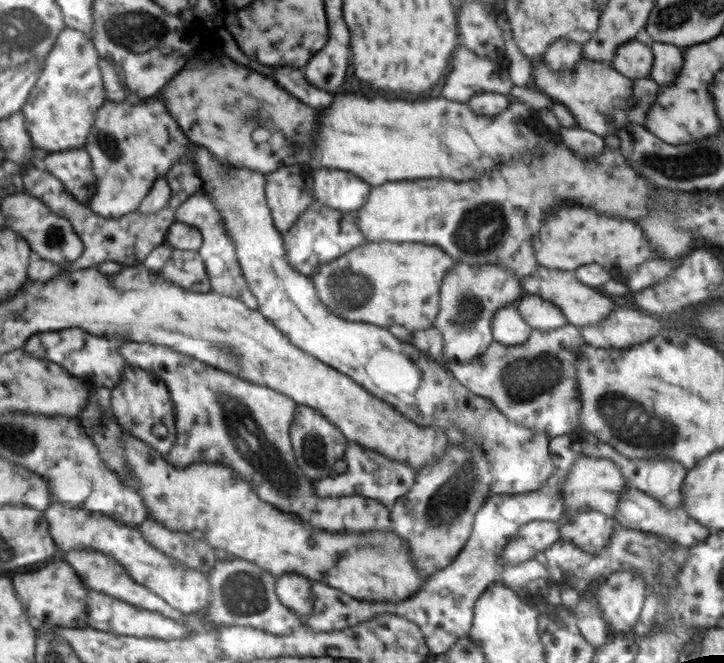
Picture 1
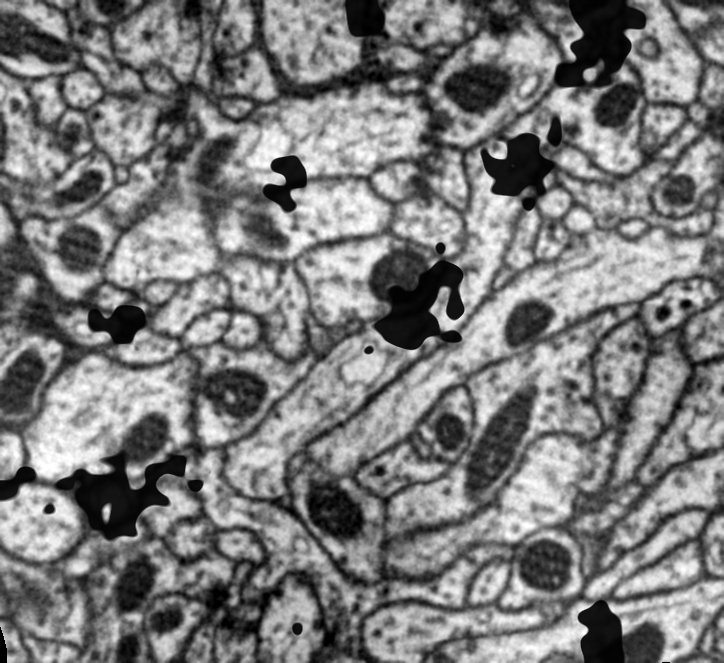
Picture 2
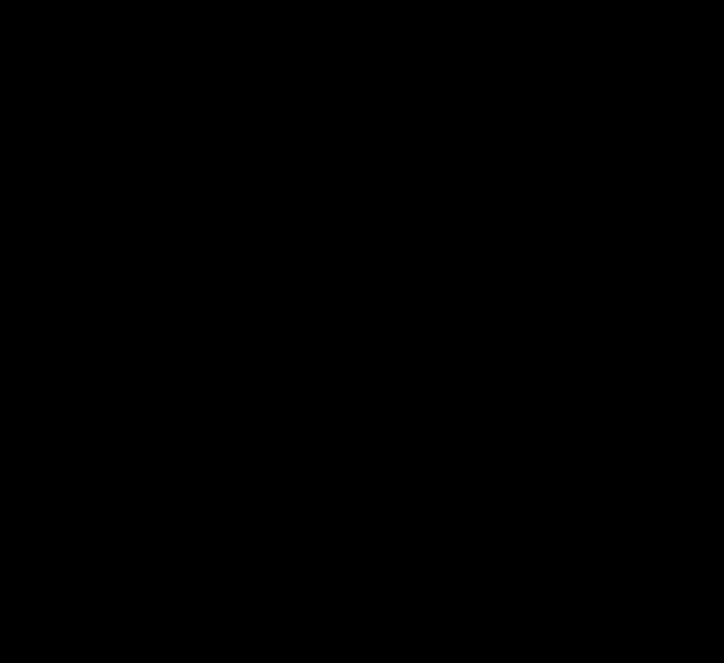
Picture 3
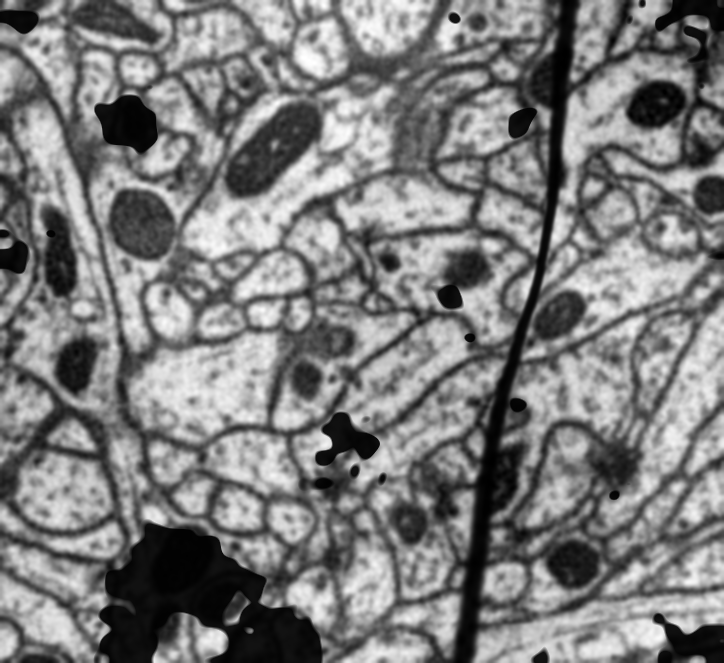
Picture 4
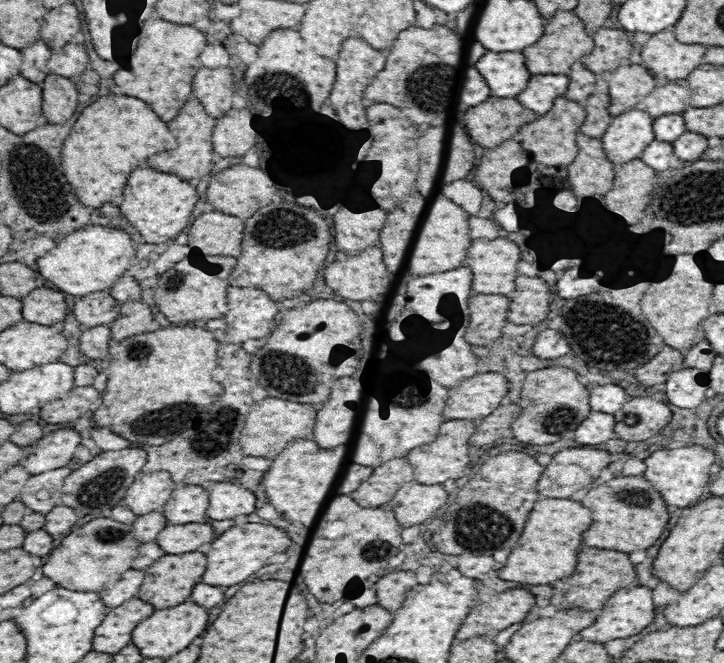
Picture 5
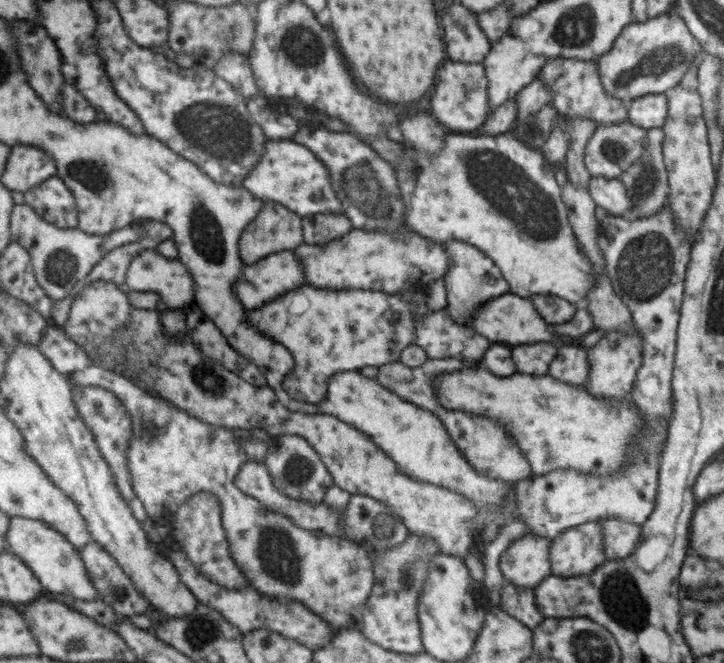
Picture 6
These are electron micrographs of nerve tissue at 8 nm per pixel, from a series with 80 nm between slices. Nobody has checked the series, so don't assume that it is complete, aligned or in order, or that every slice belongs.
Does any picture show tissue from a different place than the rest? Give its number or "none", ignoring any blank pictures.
5

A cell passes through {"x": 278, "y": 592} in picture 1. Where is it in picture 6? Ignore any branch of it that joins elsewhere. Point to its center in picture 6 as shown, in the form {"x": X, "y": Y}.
{"x": 268, "y": 654}

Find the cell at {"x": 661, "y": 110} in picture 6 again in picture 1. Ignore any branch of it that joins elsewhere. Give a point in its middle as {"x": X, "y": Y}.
{"x": 634, "y": 60}

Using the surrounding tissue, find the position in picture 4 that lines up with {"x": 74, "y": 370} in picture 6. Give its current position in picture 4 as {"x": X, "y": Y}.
{"x": 697, "y": 298}

